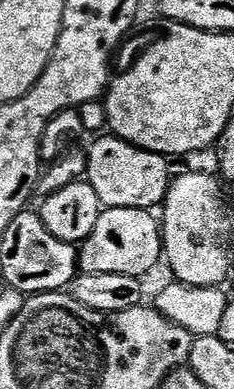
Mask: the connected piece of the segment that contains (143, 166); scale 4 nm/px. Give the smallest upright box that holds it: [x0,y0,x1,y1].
[87,135,171,211]

